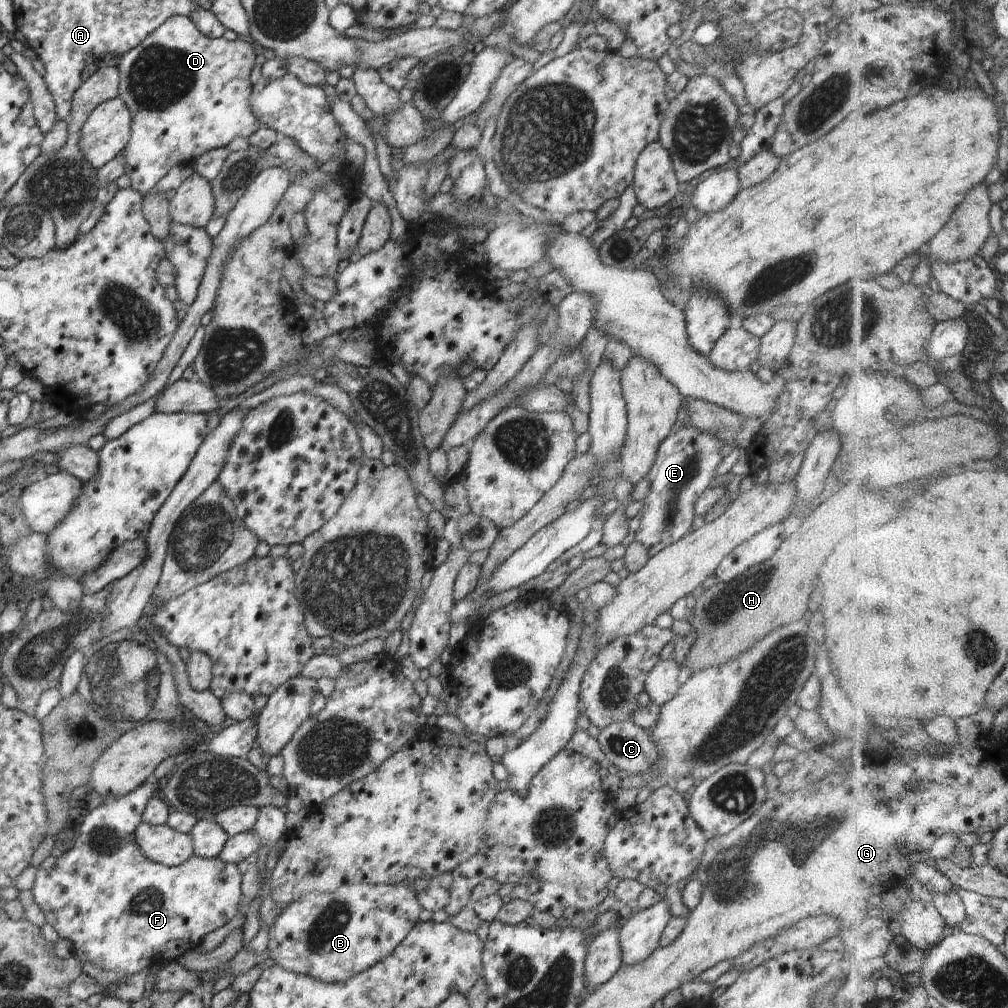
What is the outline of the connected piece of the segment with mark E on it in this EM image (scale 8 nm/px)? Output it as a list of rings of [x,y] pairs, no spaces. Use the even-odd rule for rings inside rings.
[[[694,426],[669,434],[659,446],[649,470],[652,485],[639,514],[640,528],[635,532],[635,540],[646,547],[650,557],[690,532],[695,517],[694,501],[711,486],[723,459],[720,455],[722,446],[712,433],[702,432]]]

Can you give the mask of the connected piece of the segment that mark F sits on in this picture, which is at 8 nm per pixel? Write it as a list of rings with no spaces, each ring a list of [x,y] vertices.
[[[152,778],[136,790],[124,796],[114,798],[114,800],[105,802],[91,810],[85,816],[81,826],[81,833],[75,842],[75,847],[59,858],[48,857],[38,868],[36,881],[31,889],[36,904],[40,906],[46,916],[45,922],[56,930],[60,938],[68,938],[68,940],[72,941],[74,947],[73,954],[78,956],[82,964],[84,964],[84,972],[87,972],[98,984],[103,984],[104,988],[109,984],[120,982],[125,976],[140,972],[142,969],[154,966],[161,967],[163,964],[177,960],[183,952],[190,950],[194,946],[199,946],[206,934],[222,928],[239,911],[242,874],[239,872],[237,865],[224,862],[220,857],[204,858],[194,855],[181,865],[169,867],[150,860],[138,846],[135,839],[136,829],[143,821],[142,813],[146,803],[152,796],[159,794],[159,785],[158,780]]]

